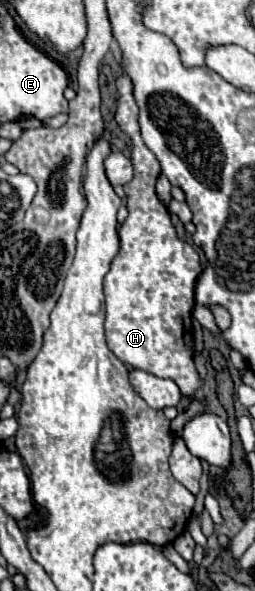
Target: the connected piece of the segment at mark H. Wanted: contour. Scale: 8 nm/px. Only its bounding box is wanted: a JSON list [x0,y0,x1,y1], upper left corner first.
[104,76,202,396]

